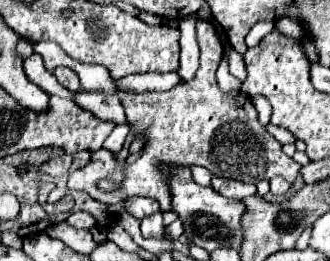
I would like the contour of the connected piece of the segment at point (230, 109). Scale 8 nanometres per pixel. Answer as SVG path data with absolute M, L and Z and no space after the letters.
M199 18L196 22L196 34L198 45L200 45L200 69L198 69L198 73L192 81L186 81L186 83L182 83L182 85L178 85L170 91L148 91L148 93L122 91L122 105L126 109L128 123L132 127L136 127L136 133L148 133L148 141L146 141L144 155L138 161L122 165L124 181L122 181L120 189L110 192L111 194L98 189L98 181L110 177L110 173L116 171L116 155L108 149L100 149L100 151L92 153L92 161L84 169L78 169L68 177L68 189L70 191L84 191L92 199L106 203L108 206L112 202L123 201L126 197L150 197L160 203L162 211L168 211L170 209L170 191L168 191L168 185L166 185L166 177L156 169L158 161L160 163L180 163L184 167L204 165L206 169L210 169L212 175L230 177L230 179L238 179L238 181L244 181L244 183L258 183L260 179L270 179L274 175L280 175L288 183L294 183L302 165L298 165L292 157L288 157L282 151L282 145L260 125L258 113L256 113L250 97L246 97L244 93L236 93L236 95L232 93L232 97L230 97L230 93L220 91L220 87L216 83L216 69L222 61L222 43L216 35L214 26Z

